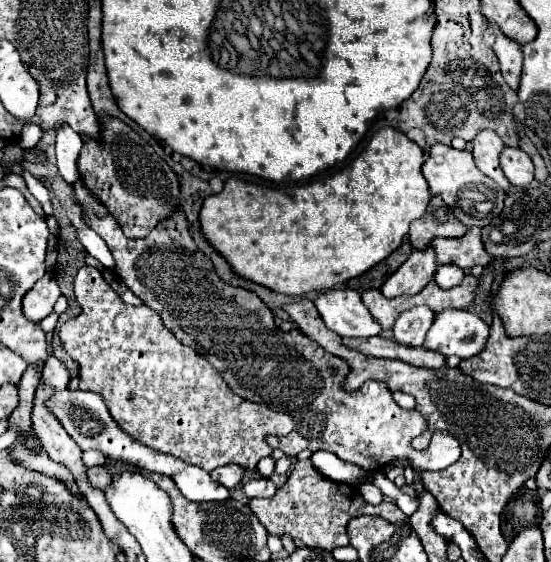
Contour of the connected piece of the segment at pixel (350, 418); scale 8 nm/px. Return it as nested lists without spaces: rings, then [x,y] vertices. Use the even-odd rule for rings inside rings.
[[[81,180],[75,182],[73,188],[75,198],[87,214],[87,224],[109,246],[123,282],[135,296],[139,296],[149,308],[153,308],[161,316],[163,324],[175,334],[175,338],[181,344],[193,346],[201,356],[205,356],[237,396],[251,402],[267,404],[271,410],[293,416],[293,434],[287,434],[285,438],[267,436],[271,448],[279,448],[287,456],[297,456],[301,450],[327,450],[339,456],[343,462],[359,466],[365,474],[373,474],[397,458],[417,456],[417,450],[411,448],[411,440],[425,430],[427,422],[423,420],[423,416],[417,410],[403,410],[401,406],[397,406],[387,384],[379,380],[365,382],[365,386],[359,388],[355,394],[343,392],[341,378],[347,376],[347,362],[325,352],[321,346],[317,346],[315,340],[303,336],[297,328],[293,328],[291,332],[281,332],[279,326],[275,326],[271,310],[259,300],[257,294],[223,282],[217,276],[211,258],[195,246],[195,240],[187,228],[189,222],[183,212],[171,216],[167,222],[161,222],[147,238],[129,240],[123,236],[115,218],[105,210],[103,204],[97,202],[97,198],[91,196],[91,192],[87,192]],[[407,426],[419,426],[419,430],[407,434]]]

